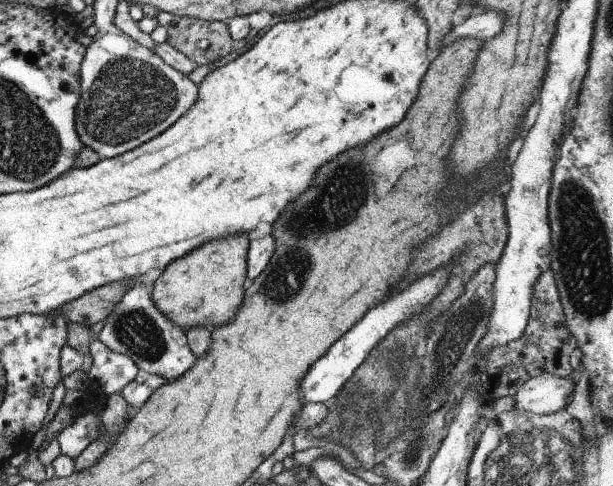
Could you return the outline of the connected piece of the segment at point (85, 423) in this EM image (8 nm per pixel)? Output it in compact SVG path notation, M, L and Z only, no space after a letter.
M90 412L81 414L70 425L61 429L56 436L60 454L70 459L76 459L82 450L100 436L100 421L98 415Z

